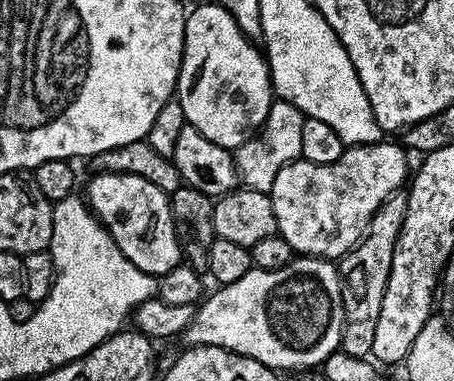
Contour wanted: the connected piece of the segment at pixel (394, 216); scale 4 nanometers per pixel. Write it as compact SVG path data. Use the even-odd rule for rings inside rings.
M399 192L384 200L372 216L366 234L337 263L338 279L342 281L342 345L344 353L370 356L372 340L376 336L376 324L380 320L380 304L384 304L384 288L388 288L388 272L392 272L392 252L396 252L396 240L406 215L406 194Z

